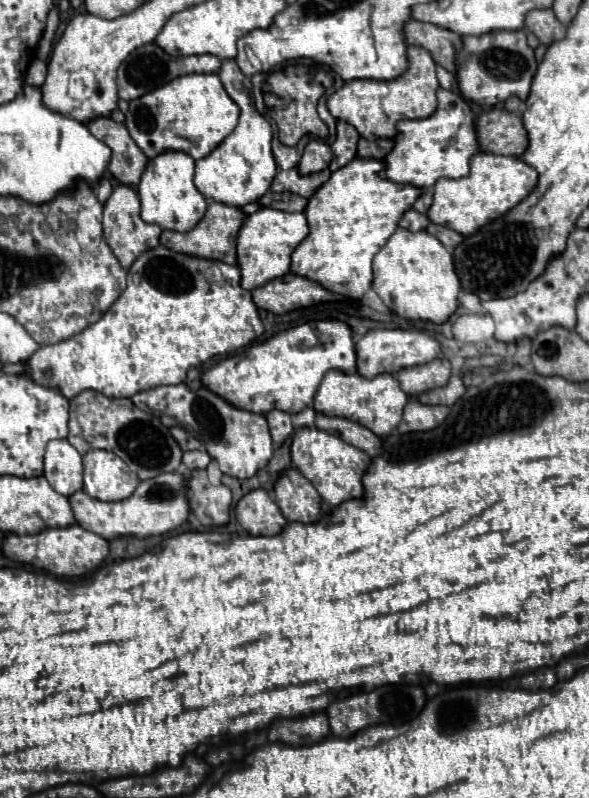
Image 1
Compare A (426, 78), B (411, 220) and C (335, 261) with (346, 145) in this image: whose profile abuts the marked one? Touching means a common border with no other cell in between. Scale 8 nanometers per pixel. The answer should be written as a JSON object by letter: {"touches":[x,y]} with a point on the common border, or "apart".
{"A":{"touches":[351,125]},"B":"apart","C":{"touches":[349,162]}}

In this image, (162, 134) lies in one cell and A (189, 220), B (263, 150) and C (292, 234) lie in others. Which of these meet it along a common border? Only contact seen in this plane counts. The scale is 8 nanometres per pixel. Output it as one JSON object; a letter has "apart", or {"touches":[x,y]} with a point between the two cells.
{"A":{"touches":[175,150]},"B":{"touches":[238,117]},"C":"apart"}

